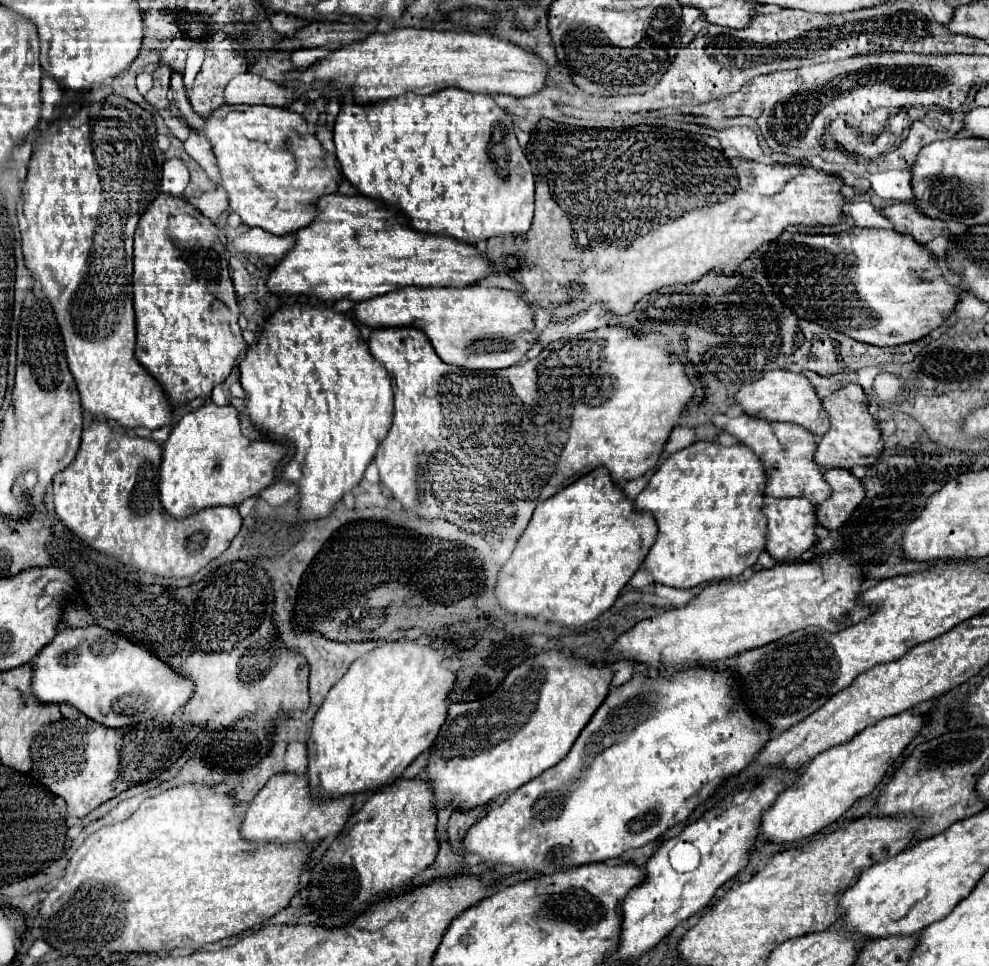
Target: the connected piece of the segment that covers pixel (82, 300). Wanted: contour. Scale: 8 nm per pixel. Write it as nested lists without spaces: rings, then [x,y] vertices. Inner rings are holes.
[[[108,96],[98,104],[98,118],[92,118],[88,108],[84,108],[42,132],[28,164],[22,200],[18,202],[24,262],[40,282],[60,326],[82,410],[96,416],[96,420],[114,422],[122,428],[156,430],[170,424],[172,418],[164,390],[134,358],[136,328],[132,310],[132,236],[140,216],[160,194],[162,164],[164,156],[156,144],[152,114],[126,98]],[[92,136],[98,136],[98,154],[94,154]]]

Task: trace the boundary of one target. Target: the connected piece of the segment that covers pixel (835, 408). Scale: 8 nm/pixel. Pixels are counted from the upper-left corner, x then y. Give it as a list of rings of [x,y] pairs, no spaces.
[[[844,384],[840,390],[822,398],[822,406],[828,412],[830,428],[816,446],[814,462],[820,468],[852,468],[852,466],[870,466],[878,458],[876,444],[880,442],[880,428],[874,418],[868,414],[868,400],[858,384]]]

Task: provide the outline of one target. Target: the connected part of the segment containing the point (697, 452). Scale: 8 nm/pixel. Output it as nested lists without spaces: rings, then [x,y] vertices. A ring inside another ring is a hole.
[[[694,442],[668,456],[634,500],[634,508],[652,514],[658,526],[658,538],[642,562],[642,568],[650,572],[654,584],[694,588],[712,580],[722,582],[730,576],[738,578],[746,568],[754,566],[766,544],[766,518],[760,512],[764,482],[766,478],[760,460],[742,444],[720,446],[716,442]]]

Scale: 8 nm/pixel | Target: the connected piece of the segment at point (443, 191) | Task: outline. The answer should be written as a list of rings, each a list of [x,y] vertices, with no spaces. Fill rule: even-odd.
[[[446,88],[436,94],[404,94],[372,104],[352,104],[348,96],[334,126],[342,176],[362,194],[400,210],[420,232],[438,232],[466,244],[492,236],[524,236],[534,216],[534,177],[516,140],[512,118],[488,94]]]

